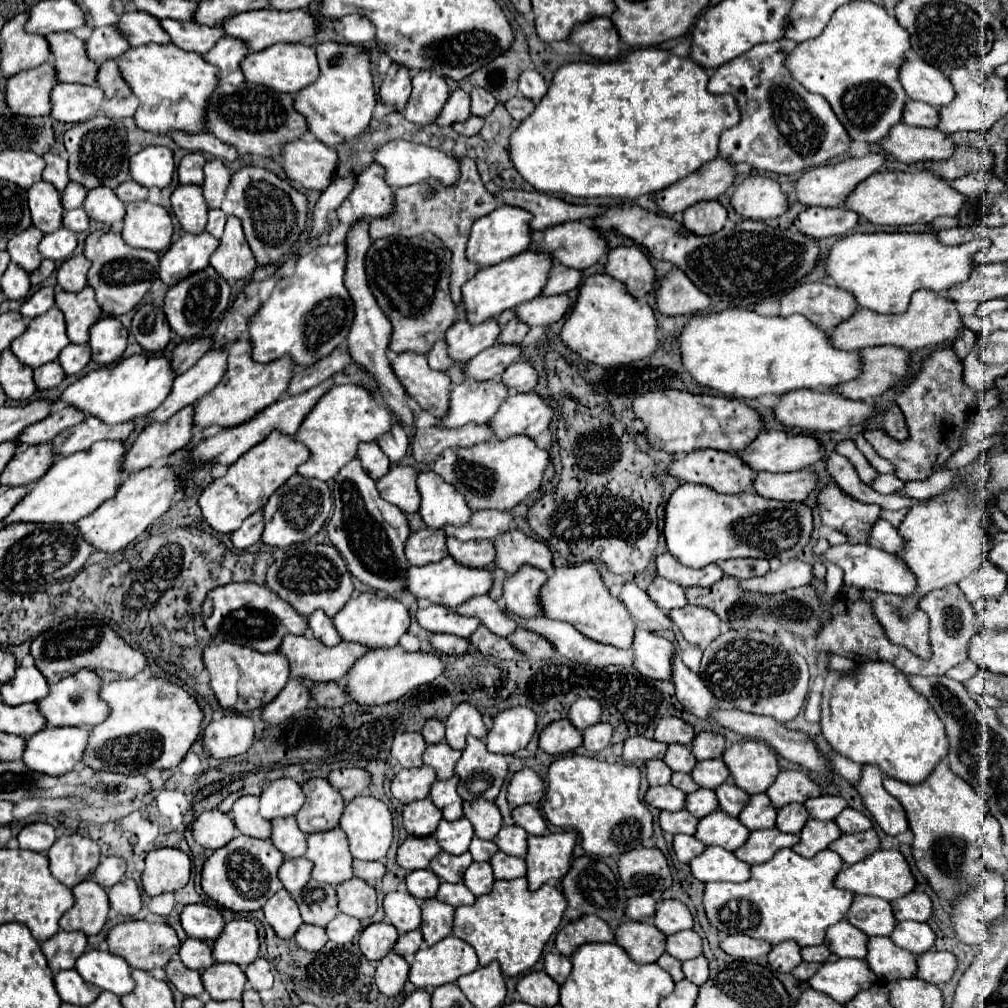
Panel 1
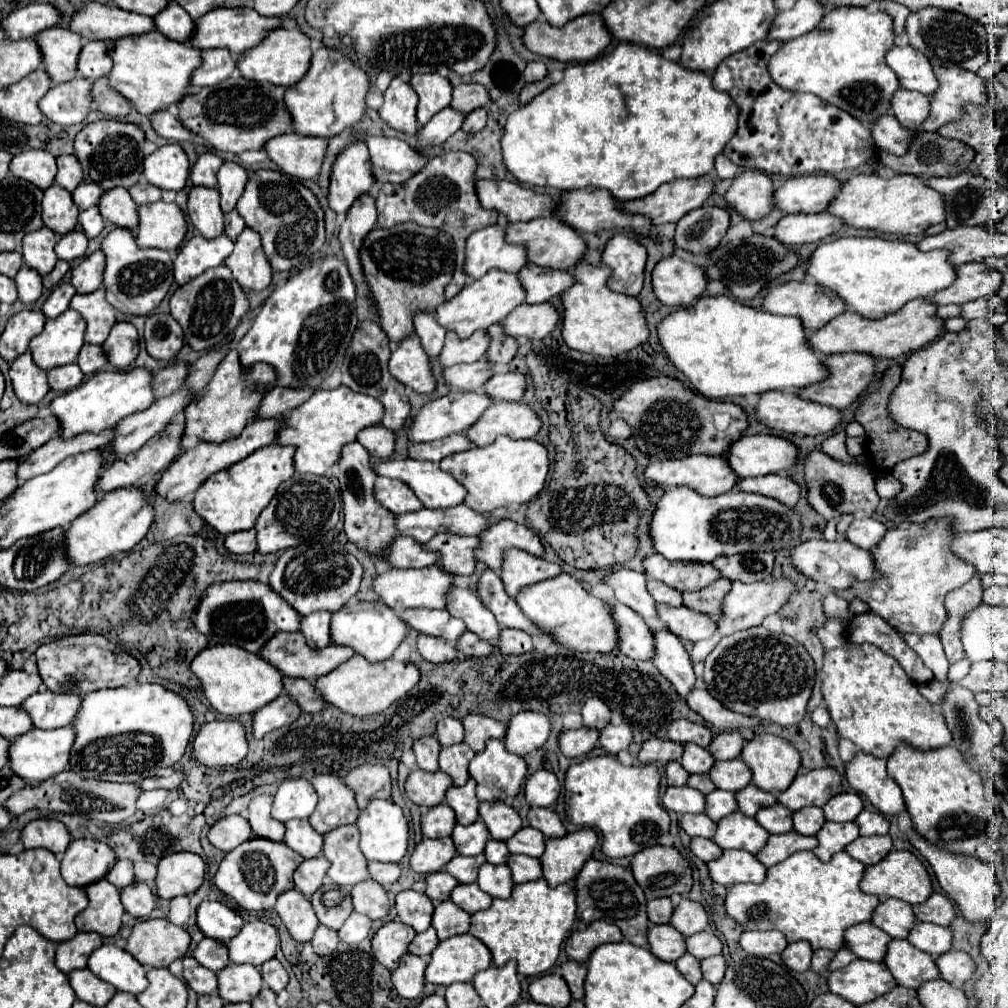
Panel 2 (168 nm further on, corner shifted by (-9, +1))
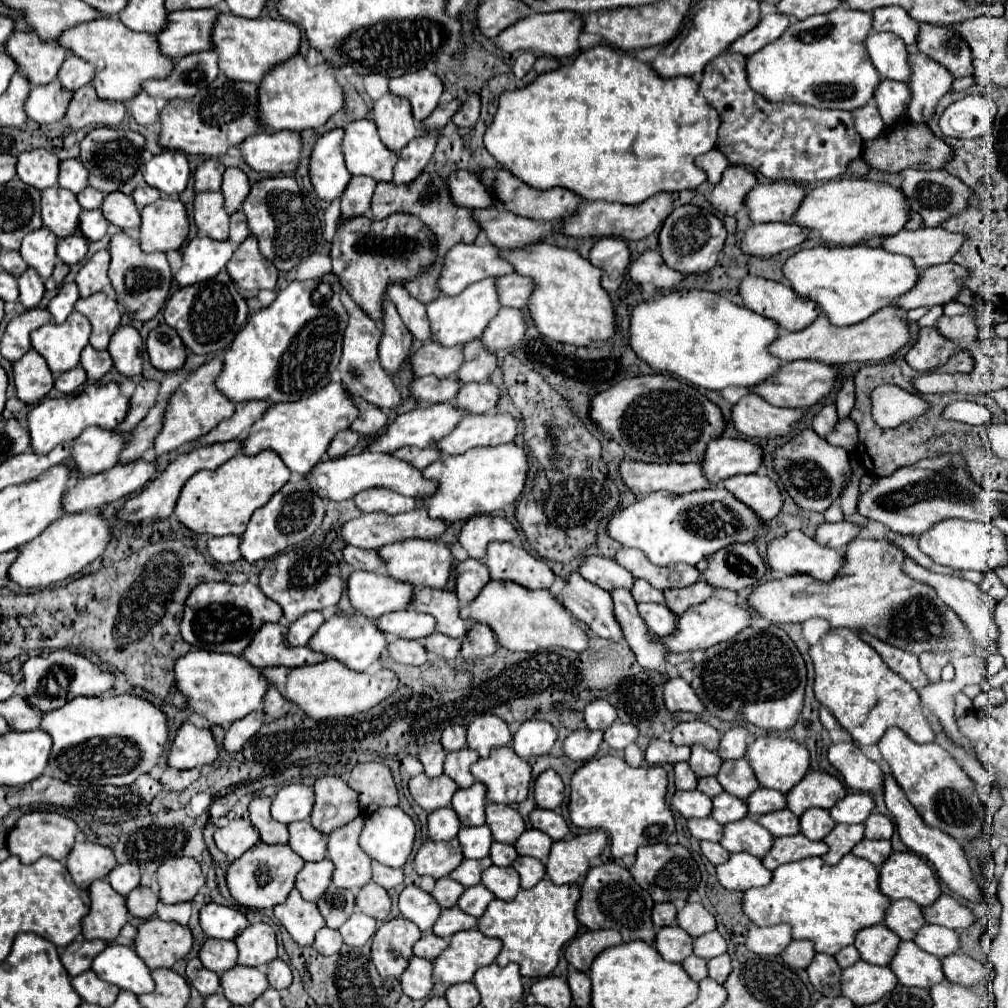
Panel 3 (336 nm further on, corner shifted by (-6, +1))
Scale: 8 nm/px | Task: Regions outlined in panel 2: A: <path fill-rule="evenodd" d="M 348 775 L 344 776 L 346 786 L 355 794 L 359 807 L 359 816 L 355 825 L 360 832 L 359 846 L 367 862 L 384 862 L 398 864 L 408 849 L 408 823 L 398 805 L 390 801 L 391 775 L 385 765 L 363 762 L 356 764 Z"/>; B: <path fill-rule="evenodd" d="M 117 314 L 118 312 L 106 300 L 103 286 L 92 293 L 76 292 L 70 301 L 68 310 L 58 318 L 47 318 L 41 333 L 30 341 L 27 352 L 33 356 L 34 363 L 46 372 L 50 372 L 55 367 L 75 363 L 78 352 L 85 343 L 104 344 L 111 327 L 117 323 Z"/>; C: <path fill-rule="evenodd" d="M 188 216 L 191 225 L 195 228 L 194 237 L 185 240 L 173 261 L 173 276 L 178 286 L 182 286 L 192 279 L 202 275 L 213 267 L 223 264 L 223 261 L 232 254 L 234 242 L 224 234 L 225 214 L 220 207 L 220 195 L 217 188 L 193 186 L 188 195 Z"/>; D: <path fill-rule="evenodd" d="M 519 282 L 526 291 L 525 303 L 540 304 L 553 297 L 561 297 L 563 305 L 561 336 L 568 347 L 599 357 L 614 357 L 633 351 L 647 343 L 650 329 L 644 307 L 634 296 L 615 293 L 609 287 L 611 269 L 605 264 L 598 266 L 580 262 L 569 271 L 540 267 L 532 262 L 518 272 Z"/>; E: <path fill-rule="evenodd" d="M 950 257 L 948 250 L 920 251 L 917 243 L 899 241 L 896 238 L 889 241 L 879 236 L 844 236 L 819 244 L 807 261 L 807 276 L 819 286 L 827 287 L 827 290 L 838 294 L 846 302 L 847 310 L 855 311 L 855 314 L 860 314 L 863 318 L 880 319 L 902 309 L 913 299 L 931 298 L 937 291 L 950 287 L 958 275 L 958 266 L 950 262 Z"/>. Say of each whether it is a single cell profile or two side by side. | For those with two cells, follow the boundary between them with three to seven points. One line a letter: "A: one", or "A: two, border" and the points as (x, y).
A: two, border (389, 799), (374, 797), (365, 807), (359, 810)
B: two, border (69, 308), (73, 308), (83, 318), (85, 323), (83, 340), (85, 342)
C: two, border (195, 232), (206, 238), (223, 234)
D: two, border (571, 270), (574, 281), (561, 296)
E: one

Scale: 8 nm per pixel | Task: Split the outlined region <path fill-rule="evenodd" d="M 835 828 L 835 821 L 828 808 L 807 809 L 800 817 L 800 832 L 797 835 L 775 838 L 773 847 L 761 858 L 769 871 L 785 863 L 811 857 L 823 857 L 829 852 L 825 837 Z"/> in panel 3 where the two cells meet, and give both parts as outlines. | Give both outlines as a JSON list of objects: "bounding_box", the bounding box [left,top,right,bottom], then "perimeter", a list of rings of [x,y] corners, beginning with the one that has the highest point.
[{"bounding_box":[800,808,835,841],"perimeter":[[[828,808],[807,809],[800,817],[800,832],[811,841],[824,841],[835,828]]]},{"bounding_box":[761,832,829,872],"perimeter":[[[799,832],[797,835],[775,838],[773,847],[761,858],[761,861],[765,868],[775,872],[775,869],[785,863],[811,857],[822,858],[827,852],[829,847],[825,841],[811,841]]]}]

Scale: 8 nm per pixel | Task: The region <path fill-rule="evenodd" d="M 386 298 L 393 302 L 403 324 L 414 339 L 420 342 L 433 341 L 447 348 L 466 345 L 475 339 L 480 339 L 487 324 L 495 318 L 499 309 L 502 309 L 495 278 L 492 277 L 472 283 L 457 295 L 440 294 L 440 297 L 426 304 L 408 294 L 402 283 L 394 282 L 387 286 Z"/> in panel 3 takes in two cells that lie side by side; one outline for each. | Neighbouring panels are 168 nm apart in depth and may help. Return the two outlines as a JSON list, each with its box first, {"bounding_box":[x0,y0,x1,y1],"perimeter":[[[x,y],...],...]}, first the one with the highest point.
[{"bounding_box":[426,277,499,347],"perimeter":[[[488,277],[477,281],[463,289],[461,293],[452,296],[440,297],[426,303],[426,314],[431,328],[431,340],[442,347],[456,347],[466,345],[475,339],[480,339],[485,327],[495,318],[499,309],[498,291],[495,278]]]},{"bounding_box":[386,283,431,342],"perimeter":[[[389,283],[386,298],[395,305],[407,330],[420,342],[431,340],[431,328],[426,314],[426,304],[408,294],[402,283]]]}]

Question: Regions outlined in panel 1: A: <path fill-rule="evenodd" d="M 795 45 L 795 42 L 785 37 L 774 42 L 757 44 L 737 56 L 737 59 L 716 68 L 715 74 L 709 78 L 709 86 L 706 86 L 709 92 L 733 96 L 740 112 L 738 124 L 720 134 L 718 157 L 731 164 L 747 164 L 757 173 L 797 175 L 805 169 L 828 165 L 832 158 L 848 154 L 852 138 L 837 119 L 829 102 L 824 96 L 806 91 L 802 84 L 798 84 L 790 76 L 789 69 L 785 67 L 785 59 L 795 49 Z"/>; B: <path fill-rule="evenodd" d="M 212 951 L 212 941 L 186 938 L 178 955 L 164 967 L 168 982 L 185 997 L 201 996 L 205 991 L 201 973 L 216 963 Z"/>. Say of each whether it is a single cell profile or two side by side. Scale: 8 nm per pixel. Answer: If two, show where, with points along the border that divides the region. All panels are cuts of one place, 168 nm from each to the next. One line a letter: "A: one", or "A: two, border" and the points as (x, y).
A: one
B: two, border (177, 955), (187, 966), (196, 969), (200, 973)

